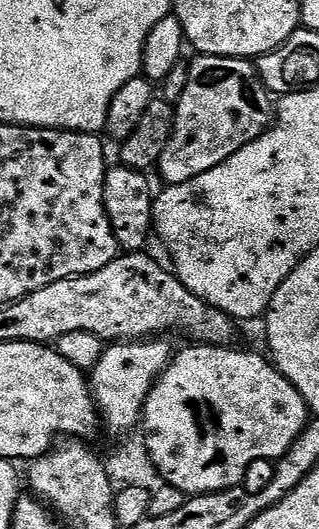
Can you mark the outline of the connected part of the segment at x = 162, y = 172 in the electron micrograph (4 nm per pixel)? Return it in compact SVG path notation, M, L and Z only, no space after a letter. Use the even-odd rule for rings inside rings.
M200 56L189 64L185 94L175 104L175 125L169 146L161 154L157 173L164 185L184 184L225 158L233 158L241 146L249 146L273 123L273 96L263 85L258 67L238 56Z

